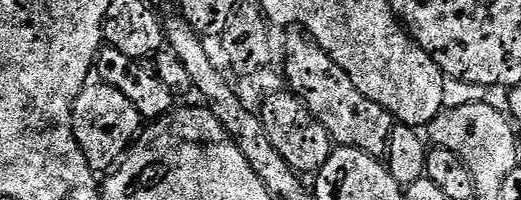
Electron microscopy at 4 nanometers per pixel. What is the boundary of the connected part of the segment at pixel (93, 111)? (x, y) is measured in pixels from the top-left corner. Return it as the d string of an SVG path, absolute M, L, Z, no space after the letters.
M95 81L85 84L72 106L72 132L82 157L86 157L94 173L103 173L115 166L143 122L143 116L122 93Z

